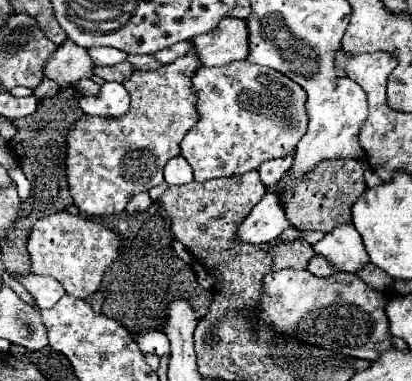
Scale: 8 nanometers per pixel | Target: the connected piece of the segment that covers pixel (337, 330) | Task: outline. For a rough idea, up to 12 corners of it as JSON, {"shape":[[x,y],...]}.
{"shape":[[354,274],[264,276],[280,334],[374,362],[386,294]]}

